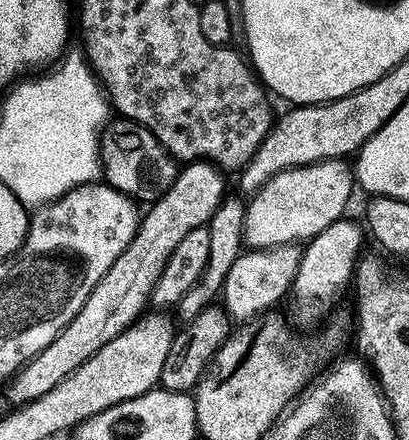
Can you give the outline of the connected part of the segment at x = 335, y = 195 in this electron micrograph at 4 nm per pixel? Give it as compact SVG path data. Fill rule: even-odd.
M331 158L328 162L314 162L311 166L294 166L290 170L281 170L270 177L258 190L253 191L251 202L245 203L246 219L242 236L247 247L256 250L267 250L273 246L289 246L302 244L315 238L324 228L338 221L347 213L346 205L350 202L350 193L356 190L356 182L352 177L349 165L340 158Z

